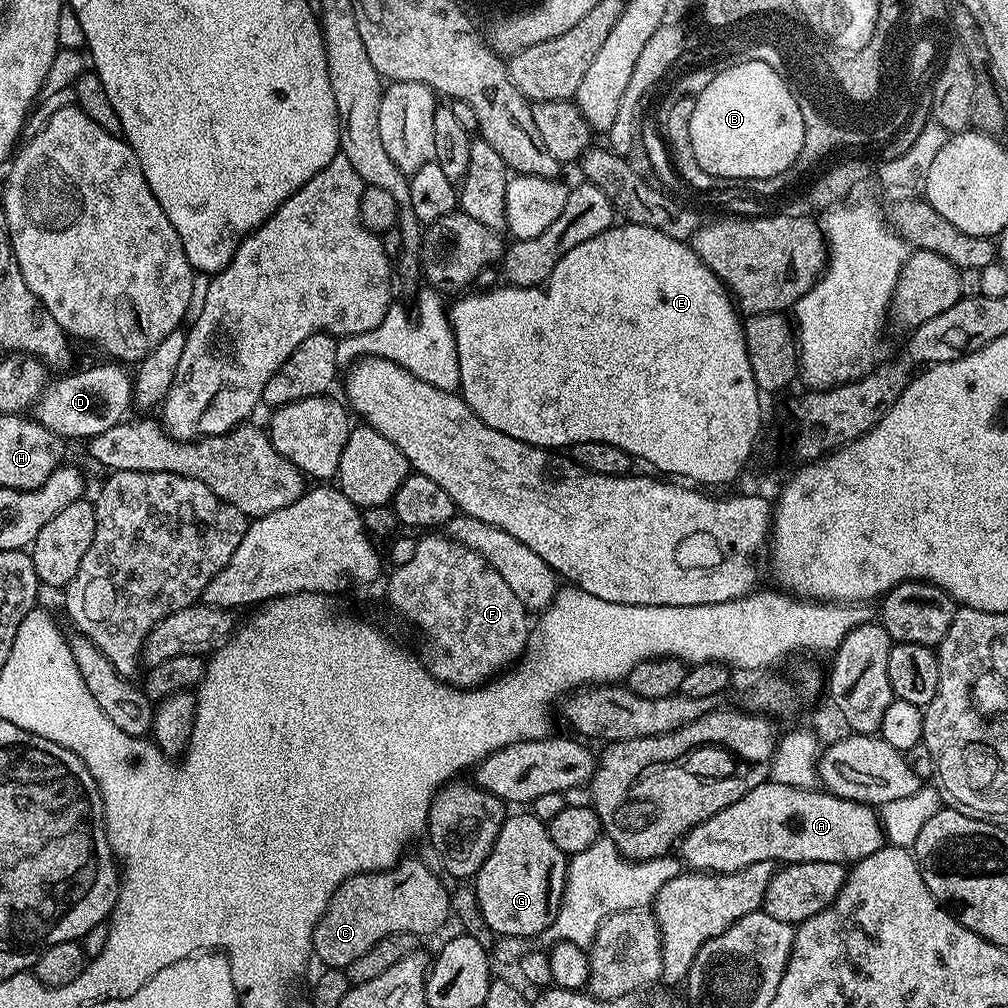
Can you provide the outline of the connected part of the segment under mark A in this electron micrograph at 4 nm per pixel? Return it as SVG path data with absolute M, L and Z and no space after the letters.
M769 778L754 786L754 790L750 790L742 798L738 798L738 802L726 806L726 810L718 810L718 814L706 818L706 822L689 830L678 845L678 856L689 869L698 872L737 872L747 864L767 860L784 864L838 862L851 866L857 860L885 847L885 844L884 825L881 824L877 809L873 805L833 796L827 790L778 784Z

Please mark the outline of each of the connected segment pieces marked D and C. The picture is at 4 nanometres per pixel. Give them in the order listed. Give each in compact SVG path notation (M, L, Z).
M108 363L112 364L96 364L93 368L84 368L81 372L74 373L73 376L53 379L45 384L34 405L34 418L65 442L80 438L88 440L105 433L112 426L118 426L129 415L128 406L130 408L134 402L133 373L129 369L127 372L123 363Z
M419 858L401 859L399 864L386 869L384 872L363 872L357 876L349 876L347 880L336 887L336 893L330 898L326 910L321 914L320 920L312 932L312 952L321 960L324 968L347 969L354 958L366 954L374 942L382 942L390 934L409 932L417 938L424 938L431 932L436 932L447 920L450 920L449 889L437 873L432 872Z

